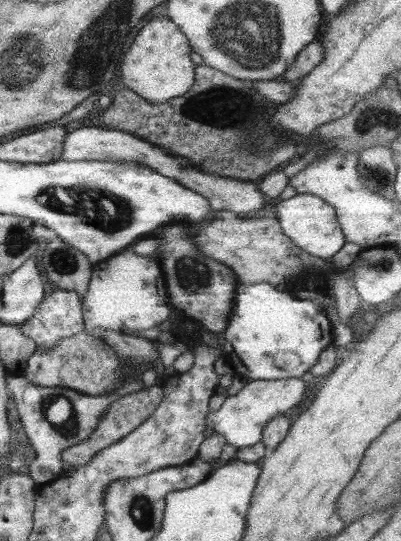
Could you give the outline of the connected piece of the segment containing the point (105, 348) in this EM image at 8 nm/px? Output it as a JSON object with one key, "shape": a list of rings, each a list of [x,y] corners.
{"shape":[[[85,332],[80,333],[69,338],[62,338],[52,349],[42,351],[36,348],[36,351],[28,358],[28,362],[25,363],[20,374],[40,386],[66,387],[90,396],[104,395],[108,389],[119,386],[122,383],[123,375],[117,353],[103,340],[97,340],[85,334]]]}

